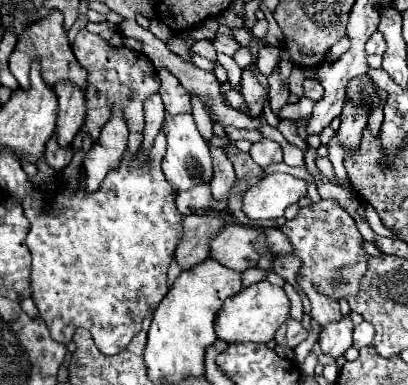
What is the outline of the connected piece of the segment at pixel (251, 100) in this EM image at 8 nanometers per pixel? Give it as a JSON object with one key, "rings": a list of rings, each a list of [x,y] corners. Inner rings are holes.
{"rings":[[[244,71],[242,81],[240,81],[240,95],[246,99],[248,105],[248,115],[258,117],[262,111],[262,97],[264,97],[264,87],[258,83],[254,73]]]}

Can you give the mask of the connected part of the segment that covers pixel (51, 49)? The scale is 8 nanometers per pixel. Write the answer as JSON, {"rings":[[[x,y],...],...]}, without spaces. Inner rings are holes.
{"rings":[[[52,11],[46,19],[30,25],[18,39],[12,55],[10,55],[10,61],[8,61],[8,69],[10,73],[18,79],[20,87],[22,89],[28,89],[28,71],[30,71],[30,65],[32,61],[40,61],[40,71],[42,71],[42,77],[44,81],[50,85],[50,87],[56,87],[58,83],[62,81],[70,81],[78,87],[82,87],[82,91],[86,91],[86,71],[80,67],[80,63],[76,61],[72,49],[70,49],[70,43],[68,43],[68,35],[66,31],[62,29],[62,15],[60,11]]]}

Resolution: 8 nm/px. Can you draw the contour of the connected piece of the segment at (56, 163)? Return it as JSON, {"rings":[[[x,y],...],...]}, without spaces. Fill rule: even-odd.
{"rings":[[[52,137],[52,139],[46,143],[46,153],[44,153],[44,159],[46,159],[46,163],[48,163],[52,169],[62,171],[62,169],[70,163],[70,159],[72,159],[72,149],[70,149],[70,147],[68,147],[68,149],[58,147],[56,137]]]}

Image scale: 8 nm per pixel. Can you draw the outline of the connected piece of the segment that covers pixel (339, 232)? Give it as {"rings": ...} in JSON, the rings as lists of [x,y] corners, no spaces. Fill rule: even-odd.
{"rings":[[[320,199],[302,207],[298,215],[286,221],[280,231],[288,237],[294,257],[302,261],[300,275],[312,281],[316,291],[330,295],[330,299],[346,299],[360,291],[360,279],[366,273],[366,249],[356,221],[340,207],[336,199]]]}

